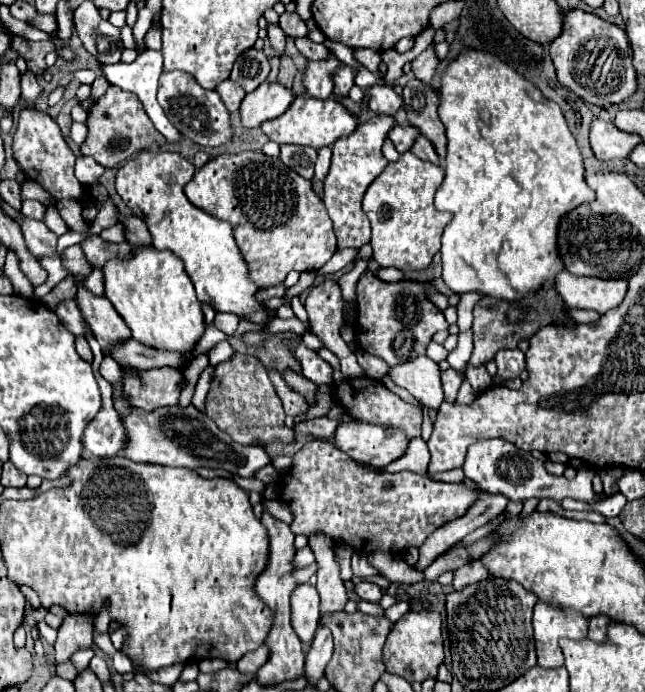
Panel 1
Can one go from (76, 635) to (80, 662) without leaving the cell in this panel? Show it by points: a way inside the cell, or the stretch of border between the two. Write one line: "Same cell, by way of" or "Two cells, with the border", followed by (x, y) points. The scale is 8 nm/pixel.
Two cells, with the border (70, 661), (72, 655), (79, 649), (93, 648)

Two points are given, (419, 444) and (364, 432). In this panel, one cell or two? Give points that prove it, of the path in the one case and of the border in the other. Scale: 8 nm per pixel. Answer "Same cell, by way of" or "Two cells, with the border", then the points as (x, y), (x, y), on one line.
Two cells, with the border (381, 470), (404, 456), (405, 449), (410, 440)

